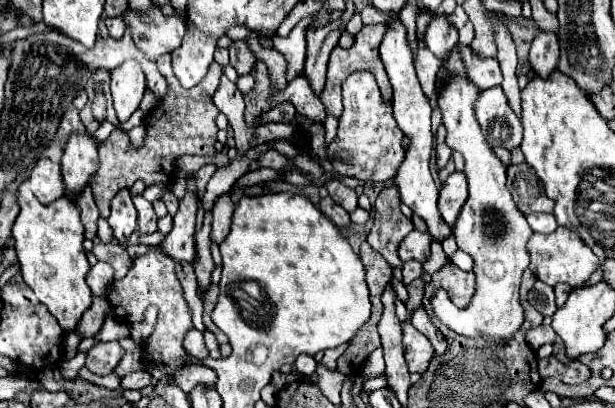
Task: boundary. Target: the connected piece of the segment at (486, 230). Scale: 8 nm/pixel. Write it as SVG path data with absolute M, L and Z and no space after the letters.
M453 79L439 93L439 107L443 111L443 123L447 127L447 145L465 157L465 177L469 183L469 197L457 215L453 237L457 247L473 257L473 271L477 275L477 293L467 309L457 309L444 289L437 289L433 297L435 315L455 333L477 337L487 335L495 343L511 339L523 323L523 307L519 303L521 275L529 267L527 241L533 231L525 221L525 215L513 203L509 189L505 187L505 165L489 149L481 129L477 125L473 105L481 89L469 79Z

